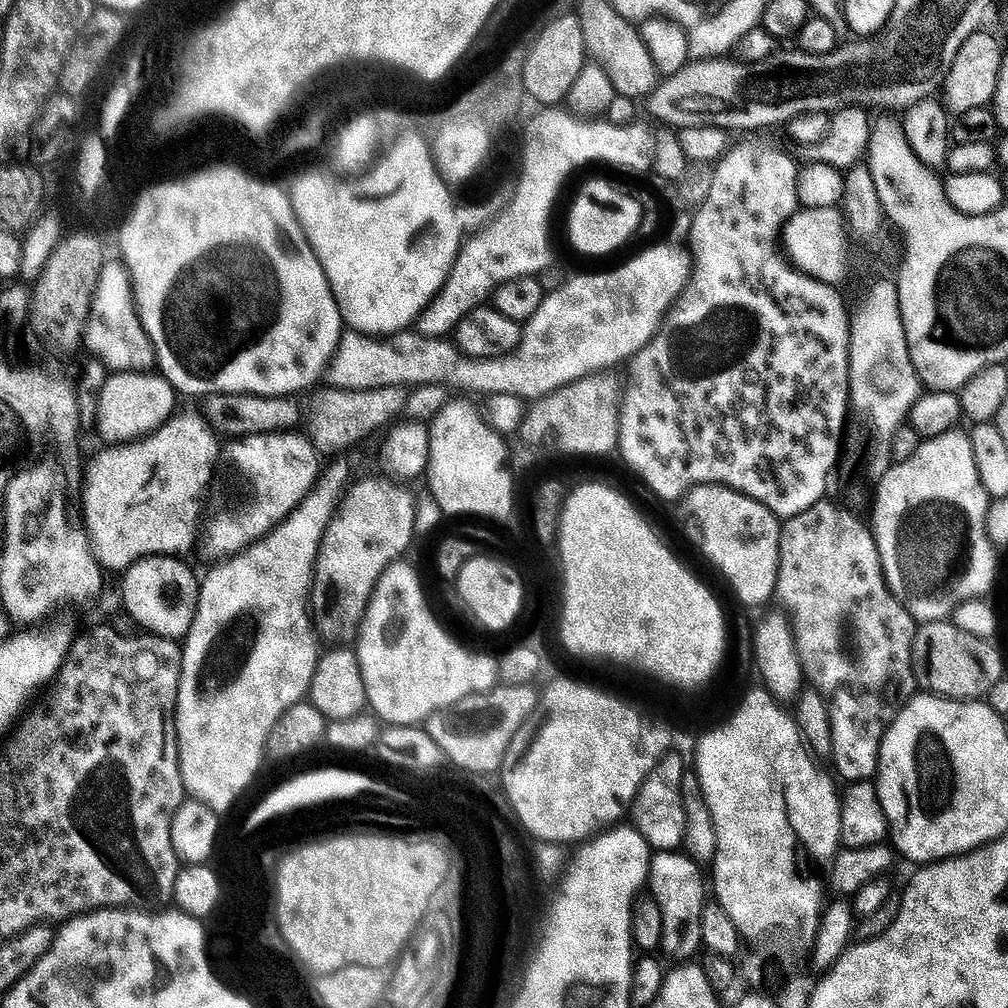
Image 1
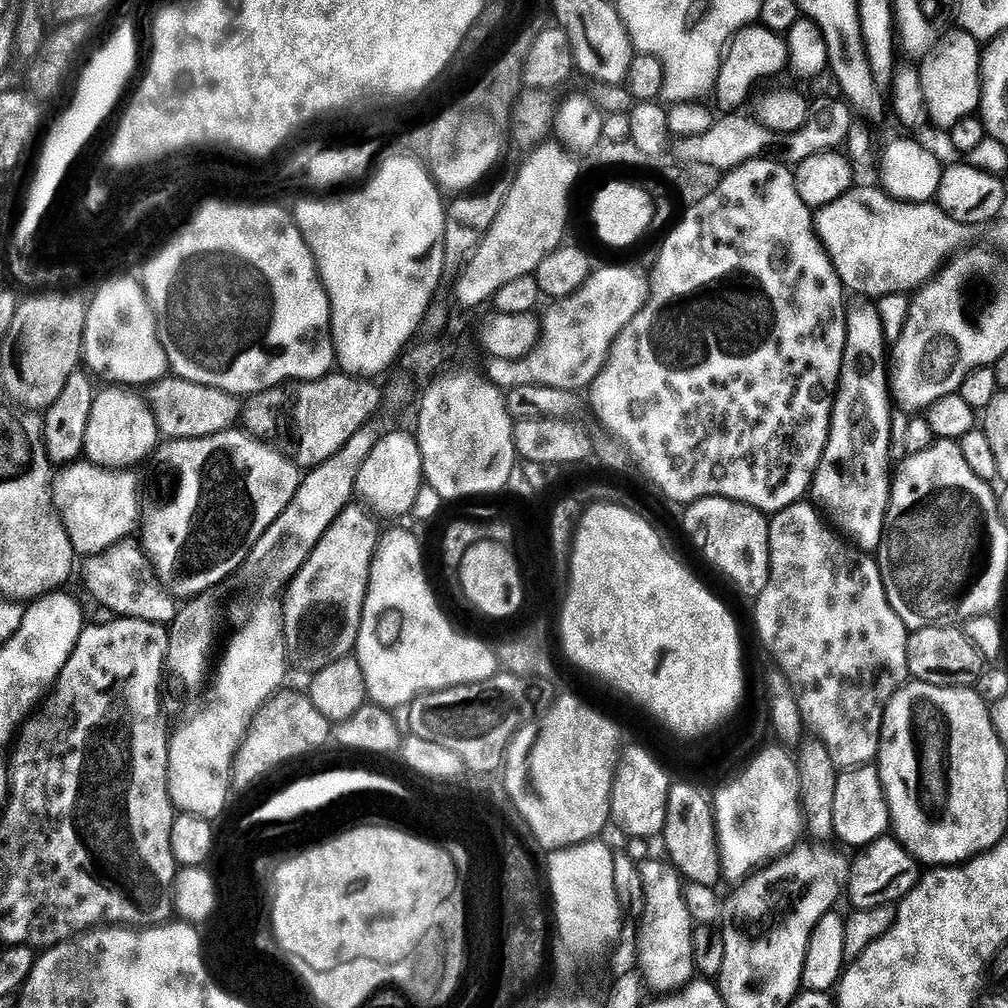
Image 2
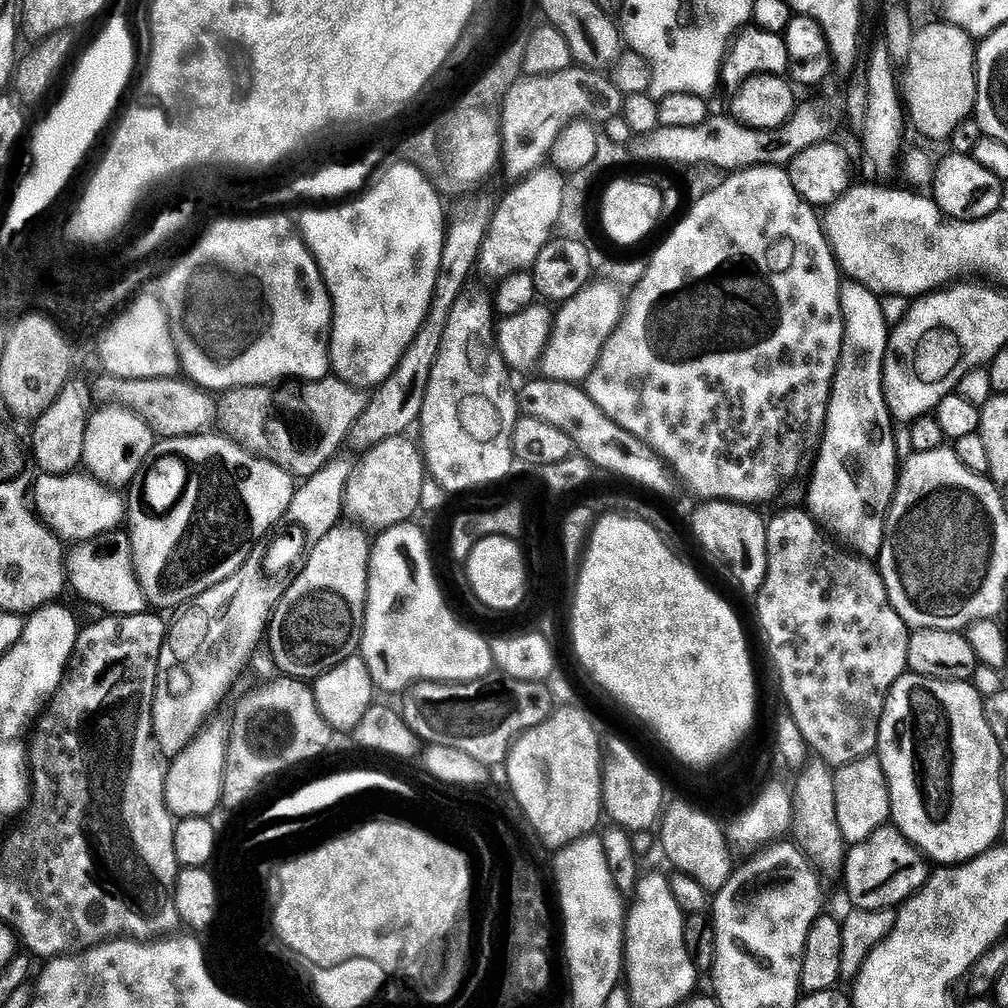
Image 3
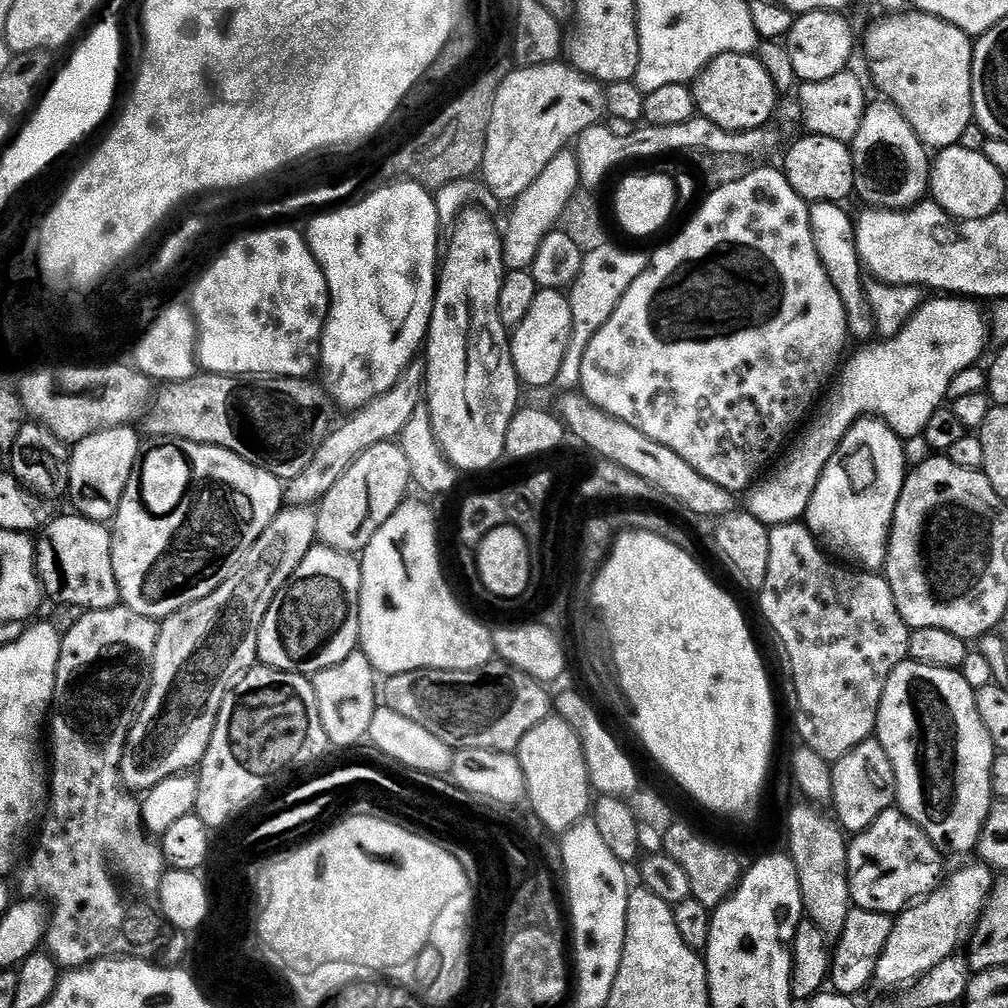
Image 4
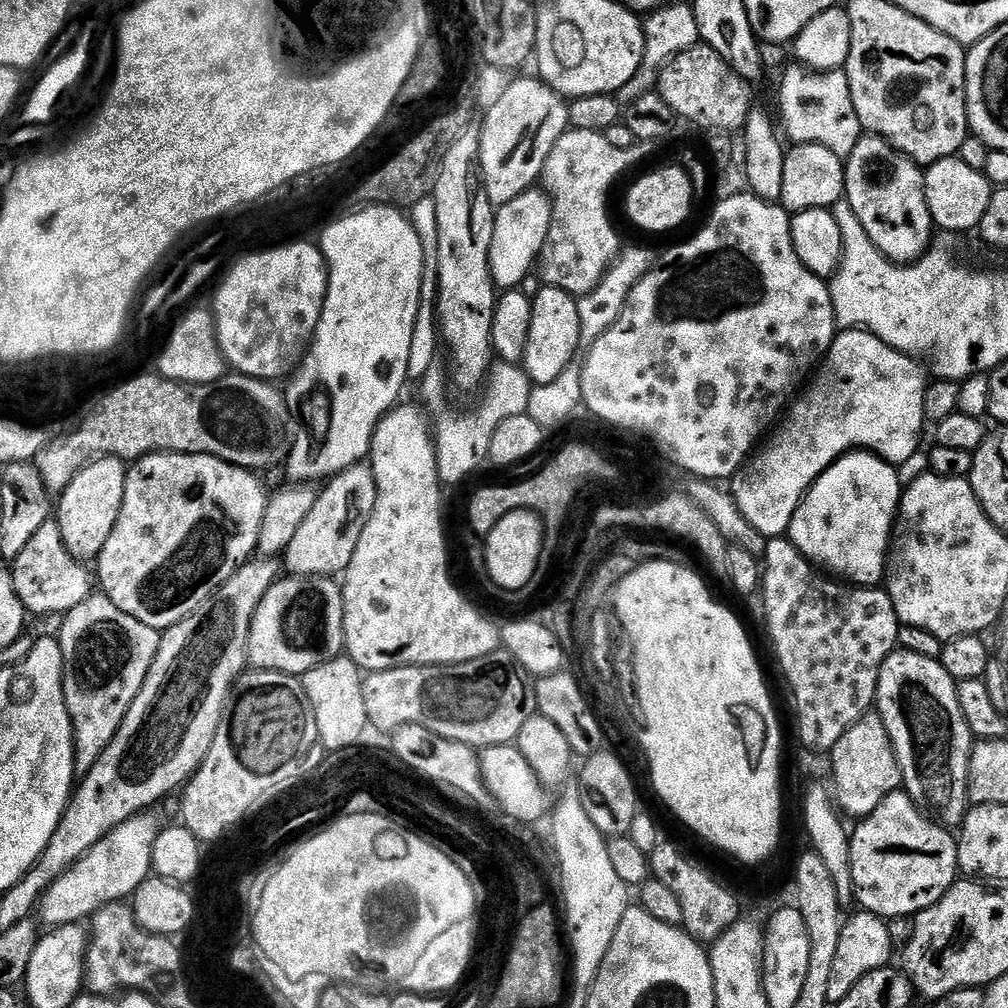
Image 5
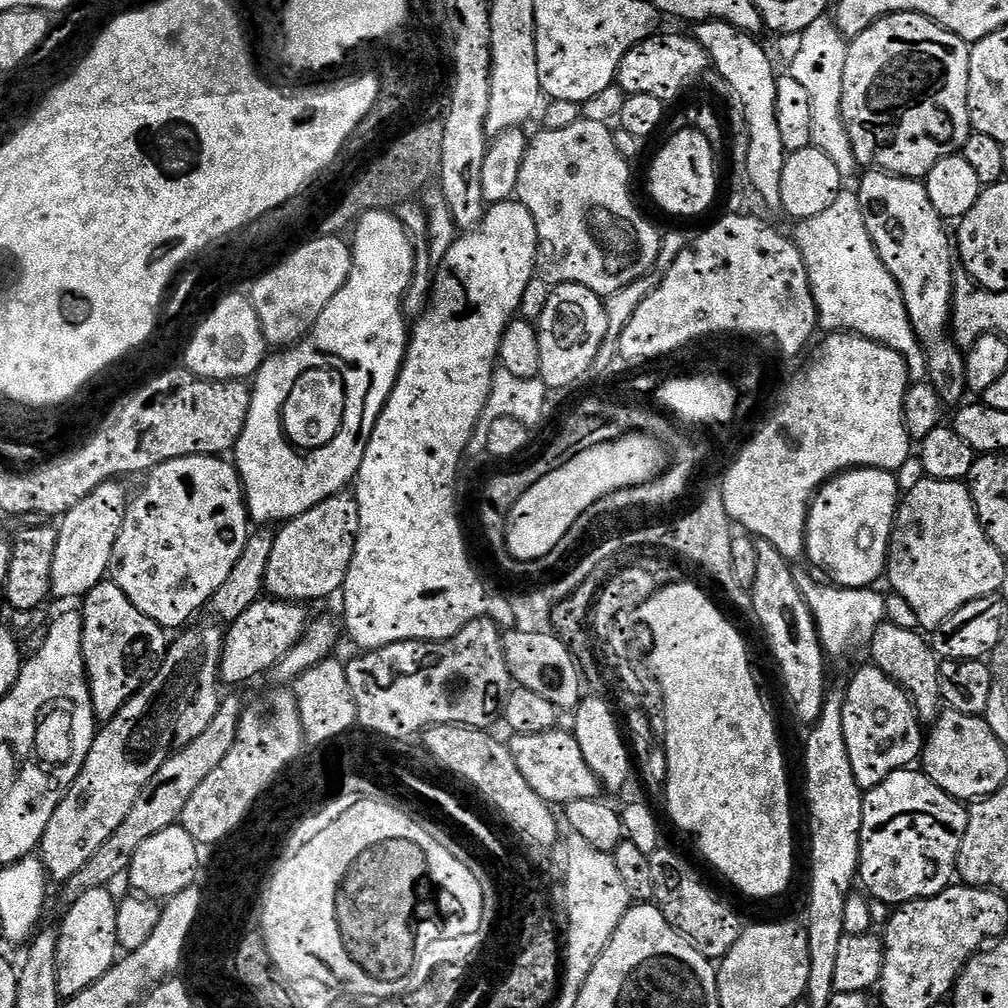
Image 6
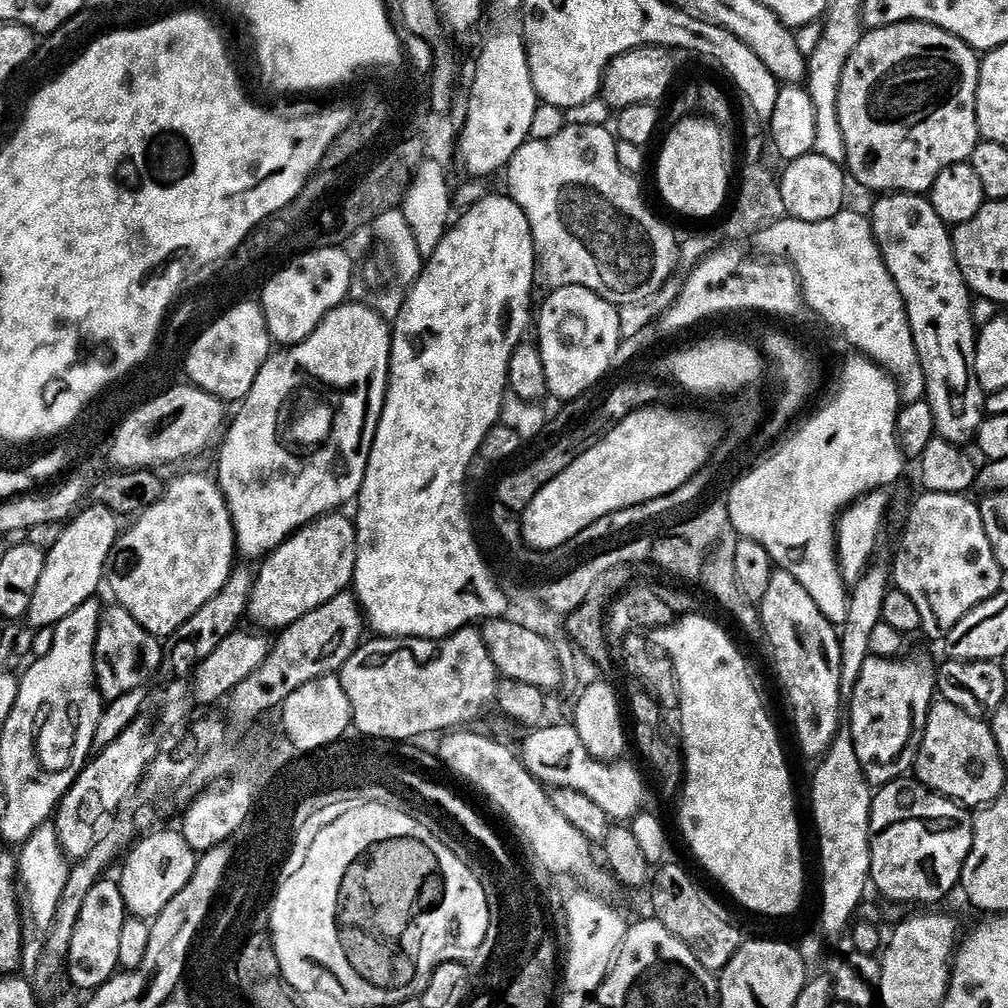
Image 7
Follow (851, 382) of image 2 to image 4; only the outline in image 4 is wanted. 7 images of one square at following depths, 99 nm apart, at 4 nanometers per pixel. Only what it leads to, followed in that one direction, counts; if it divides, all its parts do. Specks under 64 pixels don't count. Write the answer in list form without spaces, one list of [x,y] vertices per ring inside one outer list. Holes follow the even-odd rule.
[[[812,204],[808,209],[810,231],[818,258],[830,282],[834,282],[842,298],[842,306],[848,319],[848,331],[853,337],[856,335],[858,339],[864,340],[868,335],[873,335],[874,321],[867,300],[865,273],[862,271],[862,262],[856,253],[854,224],[851,219],[848,221],[848,216],[842,209],[840,204]],[[857,420],[824,467],[808,503],[806,527],[817,541],[833,557],[841,556],[836,558],[873,574],[879,573],[888,559],[888,532],[906,475],[904,444],[883,420]]]

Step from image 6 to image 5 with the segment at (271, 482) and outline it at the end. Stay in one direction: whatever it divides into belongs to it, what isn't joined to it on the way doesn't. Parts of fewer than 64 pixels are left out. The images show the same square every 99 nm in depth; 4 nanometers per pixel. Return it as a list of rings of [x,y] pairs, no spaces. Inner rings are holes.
[[[383,206],[379,211],[364,211],[364,215],[355,216],[355,219],[344,220],[344,223],[337,222],[335,223],[335,227],[332,228],[332,231],[329,231],[327,234],[327,239],[325,241],[319,242],[319,247],[321,249],[325,249],[328,251],[328,257],[330,258],[330,262],[328,264],[328,293],[326,294],[326,298],[324,299],[324,309],[322,310],[322,314],[320,315],[320,321],[318,322],[318,326],[316,327],[316,335],[312,337],[312,342],[308,346],[308,351],[304,354],[304,359],[300,361],[298,367],[291,373],[290,379],[287,381],[286,387],[283,389],[284,399],[287,401],[289,398],[292,397],[292,391],[289,388],[296,388],[300,394],[306,390],[306,388],[310,388],[312,384],[316,384],[318,380],[320,382],[324,382],[324,384],[328,384],[330,382],[330,390],[334,392],[334,400],[336,400],[336,404],[344,404],[344,420],[342,418],[338,418],[338,414],[342,414],[342,412],[336,412],[336,420],[334,420],[334,428],[332,428],[332,436],[330,436],[330,444],[326,446],[326,448],[314,448],[313,440],[307,438],[301,438],[301,440],[296,440],[292,444],[292,449],[287,449],[286,458],[288,454],[288,477],[287,479],[292,482],[317,482],[316,480],[323,481],[325,478],[331,478],[339,474],[340,472],[346,471],[348,468],[352,468],[355,464],[361,463],[369,455],[371,446],[372,446],[372,435],[376,433],[377,426],[380,425],[381,420],[384,419],[385,416],[388,415],[389,412],[392,411],[393,408],[397,407],[398,401],[396,400],[400,396],[400,391],[404,388],[404,383],[408,380],[408,363],[412,360],[412,343],[416,340],[416,319],[420,316],[420,295],[424,292],[424,244],[420,241],[420,236],[416,233],[416,228],[414,225],[411,224],[410,221],[407,220],[406,217],[403,216],[401,209],[396,206]]]

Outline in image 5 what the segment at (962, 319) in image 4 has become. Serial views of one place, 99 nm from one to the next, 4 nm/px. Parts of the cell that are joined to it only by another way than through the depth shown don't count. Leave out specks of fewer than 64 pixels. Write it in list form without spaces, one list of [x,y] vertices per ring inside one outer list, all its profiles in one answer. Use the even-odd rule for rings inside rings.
[[[863,328],[837,331],[814,379],[807,385],[808,393],[806,388],[803,395],[787,409],[779,427],[763,441],[759,451],[731,481],[732,497],[736,499],[738,510],[742,510],[746,522],[750,522],[750,526],[754,526],[766,538],[783,537],[801,500],[807,496],[808,489],[833,462],[850,451],[864,449],[874,452],[893,466],[906,463],[919,450],[920,435],[926,427],[924,395],[930,380],[926,375],[925,365],[923,368],[920,364],[923,363],[919,359],[907,356],[897,348],[891,348],[874,333],[866,332]]]

